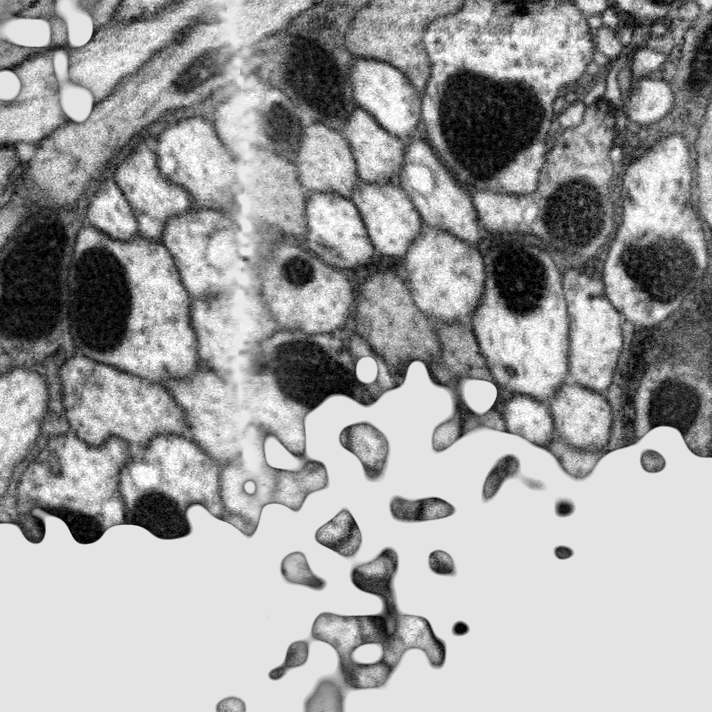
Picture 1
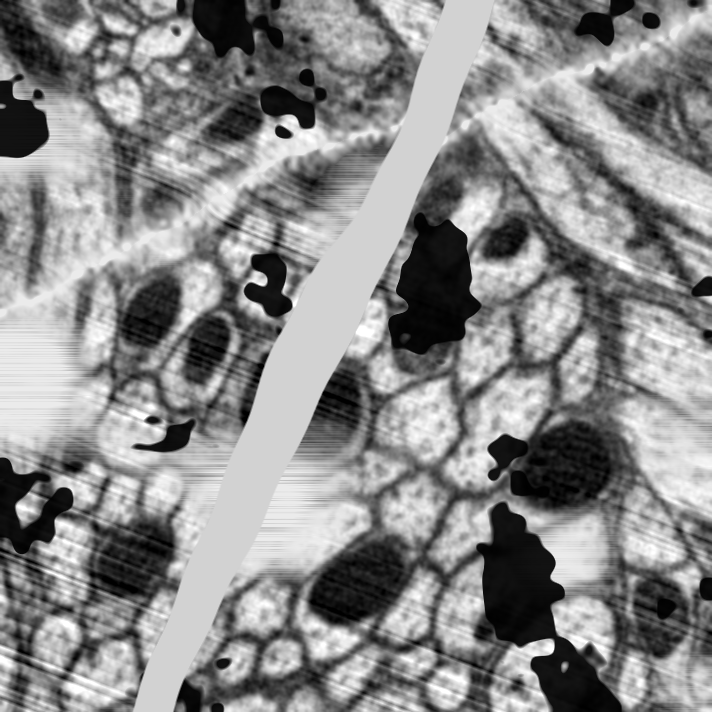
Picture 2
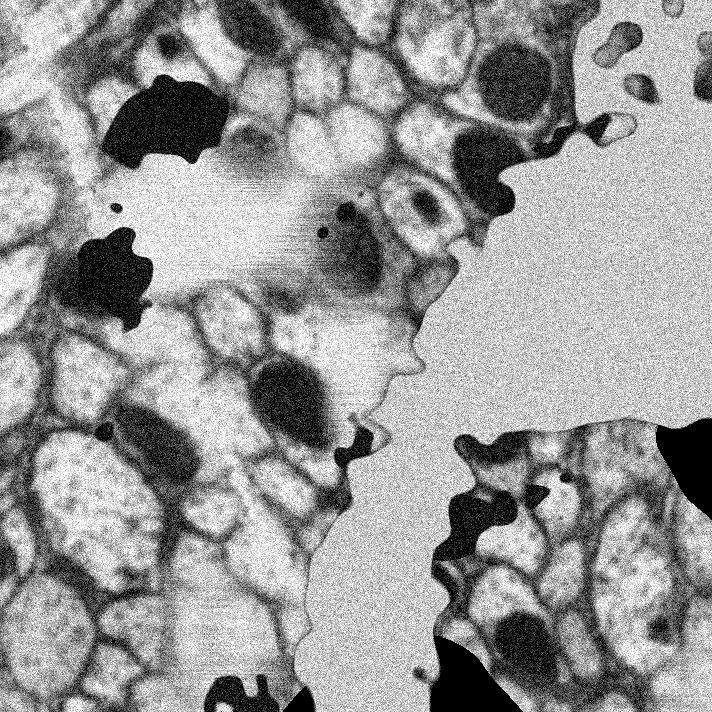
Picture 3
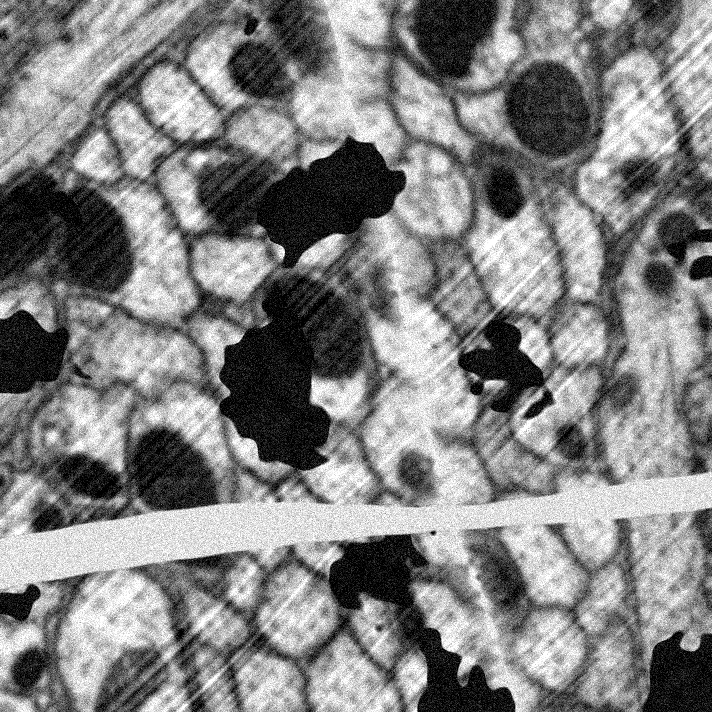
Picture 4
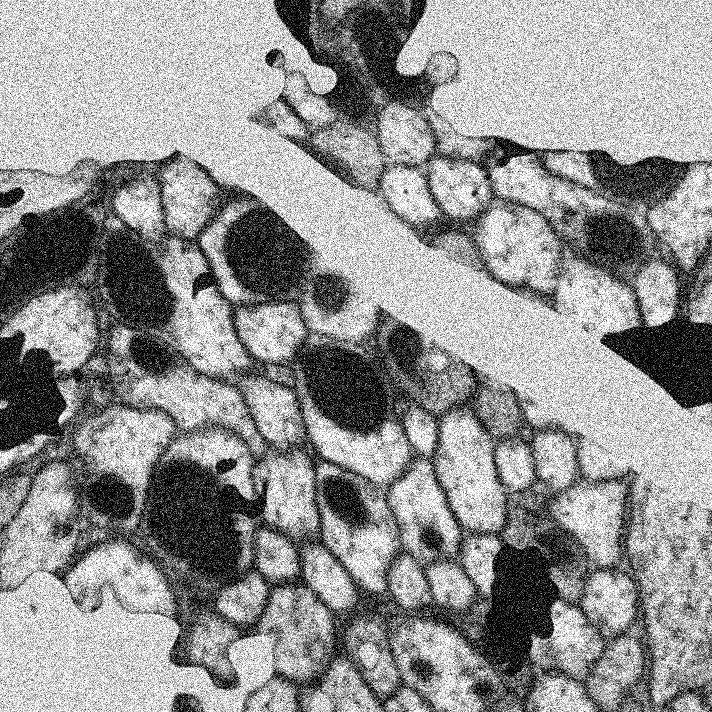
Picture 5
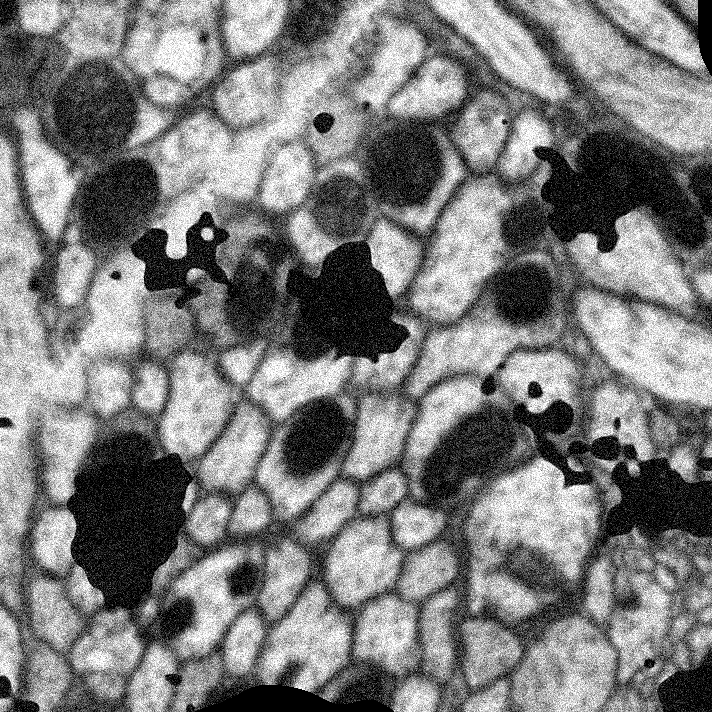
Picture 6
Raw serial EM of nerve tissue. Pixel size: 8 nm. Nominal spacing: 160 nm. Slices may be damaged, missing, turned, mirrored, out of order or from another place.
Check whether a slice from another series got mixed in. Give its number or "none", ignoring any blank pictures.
none

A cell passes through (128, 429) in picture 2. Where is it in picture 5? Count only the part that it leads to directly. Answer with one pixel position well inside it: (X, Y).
(598, 313)

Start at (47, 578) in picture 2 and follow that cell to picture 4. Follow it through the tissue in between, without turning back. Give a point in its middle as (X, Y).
(556, 420)

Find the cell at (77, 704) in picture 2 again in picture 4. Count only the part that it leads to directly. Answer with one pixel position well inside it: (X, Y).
(551, 576)

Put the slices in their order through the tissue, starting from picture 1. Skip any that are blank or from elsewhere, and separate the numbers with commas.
1, 4, 5, 6, 3, 2

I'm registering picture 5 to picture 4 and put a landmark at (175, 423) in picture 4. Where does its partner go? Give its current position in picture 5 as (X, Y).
(196, 441)

